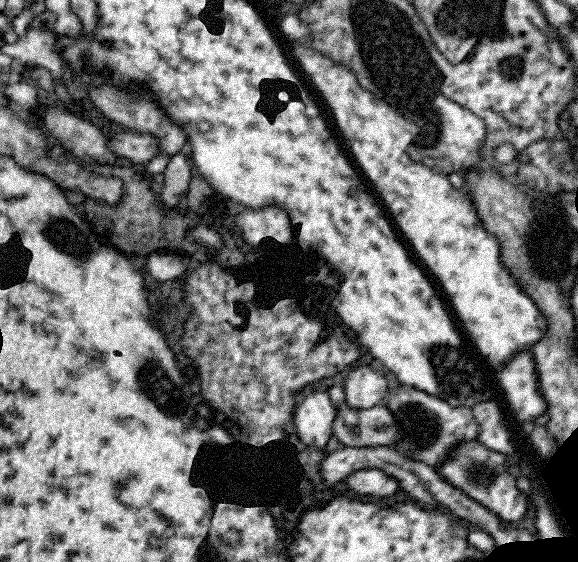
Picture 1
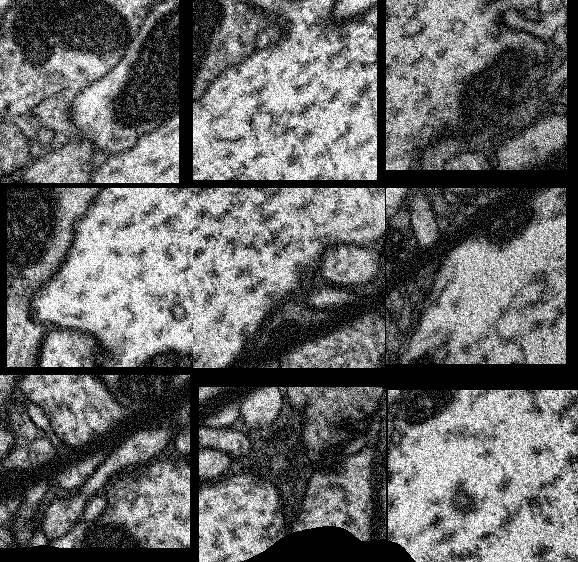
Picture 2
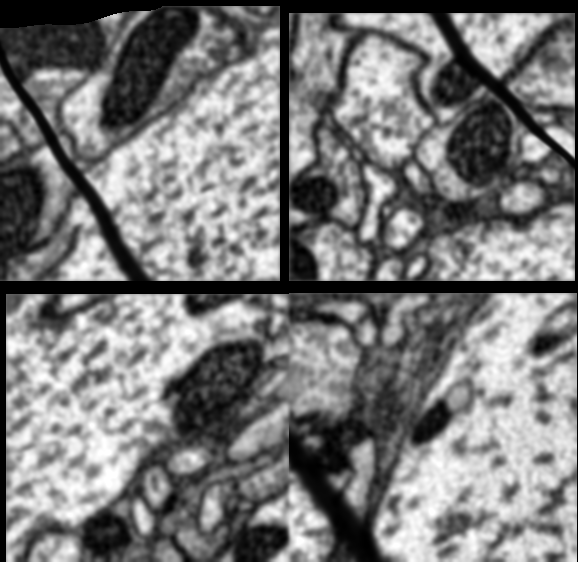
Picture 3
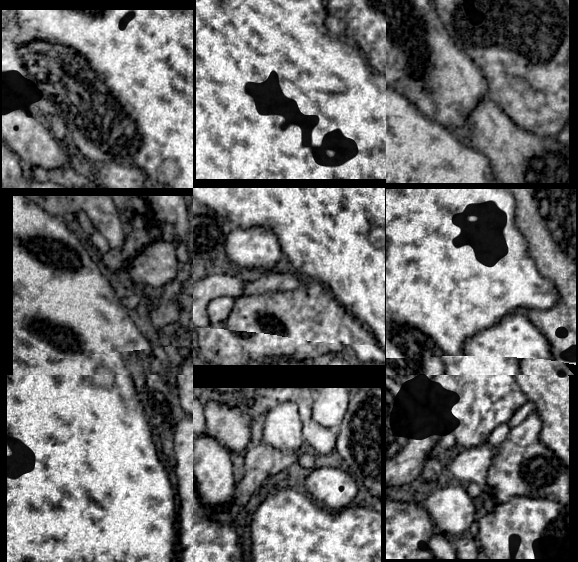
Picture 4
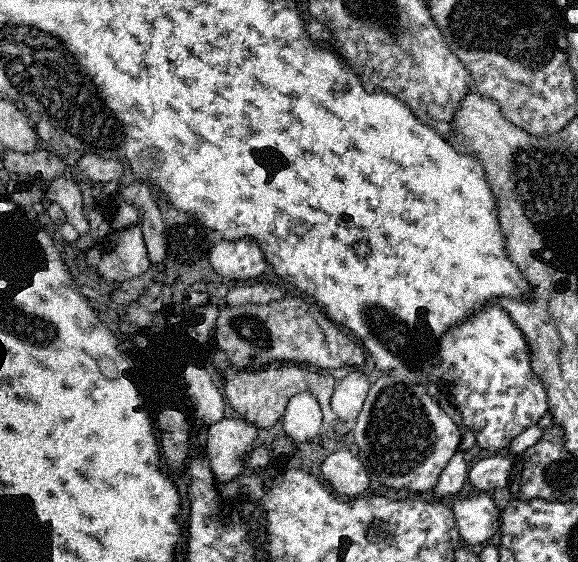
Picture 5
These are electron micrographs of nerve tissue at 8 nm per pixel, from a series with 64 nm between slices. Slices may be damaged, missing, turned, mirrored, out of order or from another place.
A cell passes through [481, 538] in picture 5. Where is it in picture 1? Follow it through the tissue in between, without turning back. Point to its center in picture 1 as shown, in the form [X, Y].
[477, 472]

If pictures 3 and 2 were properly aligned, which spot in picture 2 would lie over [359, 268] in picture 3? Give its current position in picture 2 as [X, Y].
[35, 512]

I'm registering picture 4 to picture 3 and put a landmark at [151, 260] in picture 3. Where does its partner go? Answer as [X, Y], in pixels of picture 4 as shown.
[421, 247]

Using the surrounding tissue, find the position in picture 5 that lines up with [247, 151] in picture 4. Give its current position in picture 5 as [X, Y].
[228, 160]

